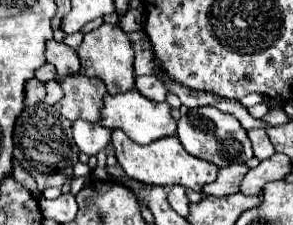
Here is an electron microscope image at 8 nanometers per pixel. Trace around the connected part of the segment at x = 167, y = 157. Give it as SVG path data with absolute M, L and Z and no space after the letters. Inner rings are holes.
M114 129L112 145L116 151L118 165L126 171L126 175L130 179L136 179L146 185L162 185L162 187L164 185L184 185L194 191L200 191L202 185L212 183L218 173L216 165L210 165L208 161L198 161L196 157L190 157L190 153L186 153L182 149L182 143L178 141L176 135L162 137L162 141L152 141L150 145L138 145L128 135L122 135L122 131Z

